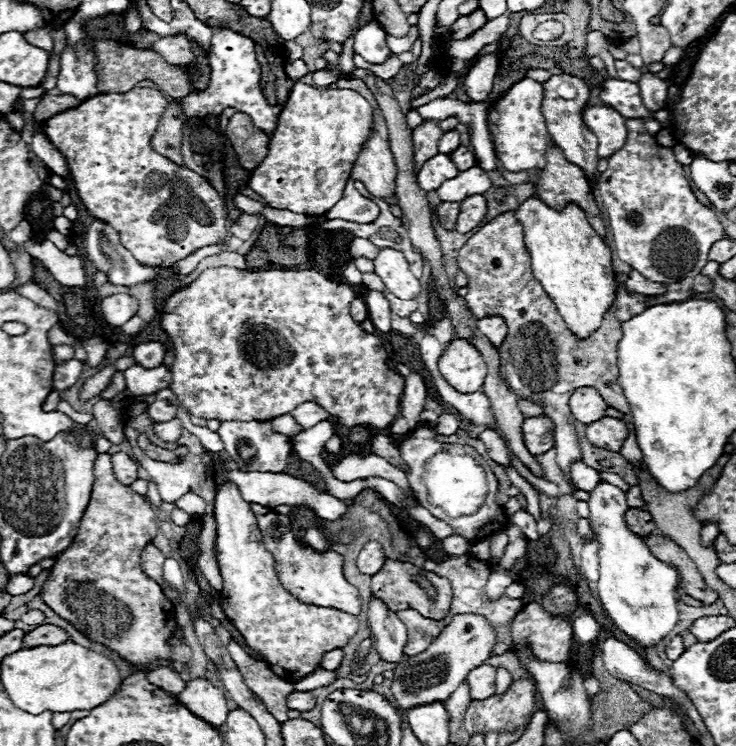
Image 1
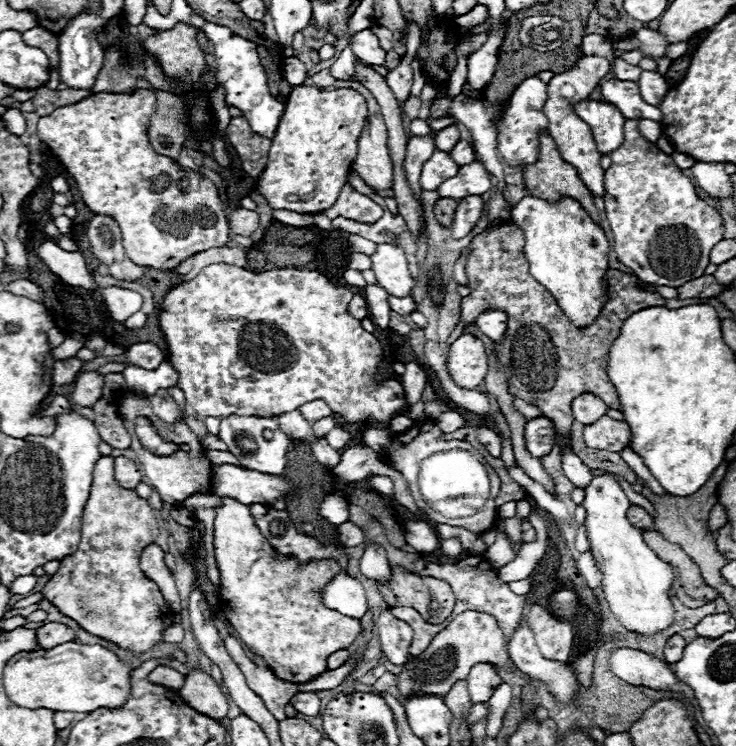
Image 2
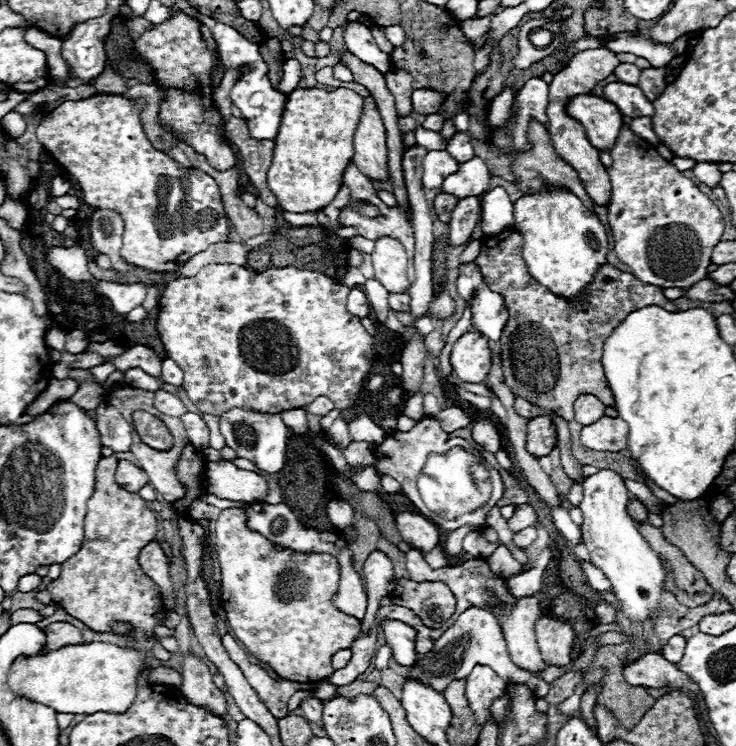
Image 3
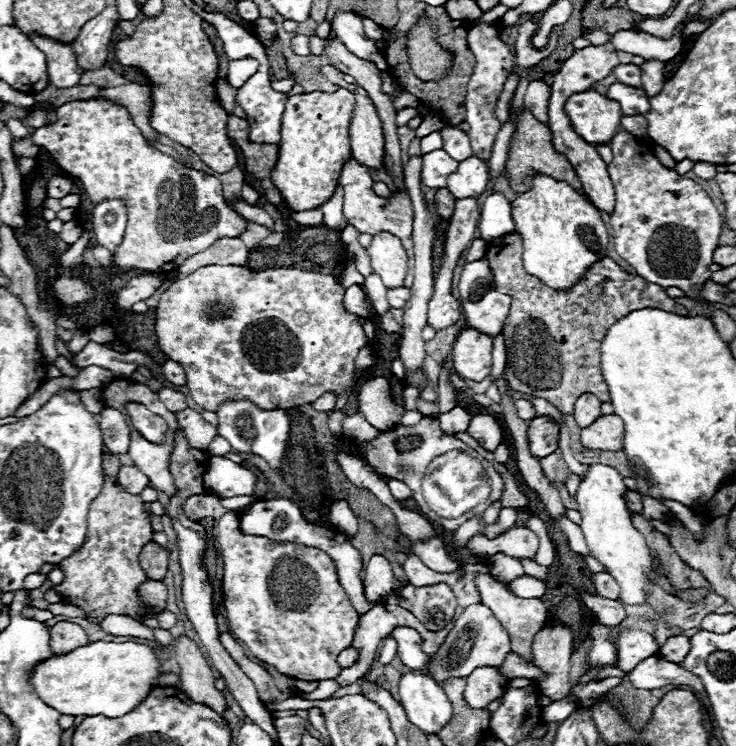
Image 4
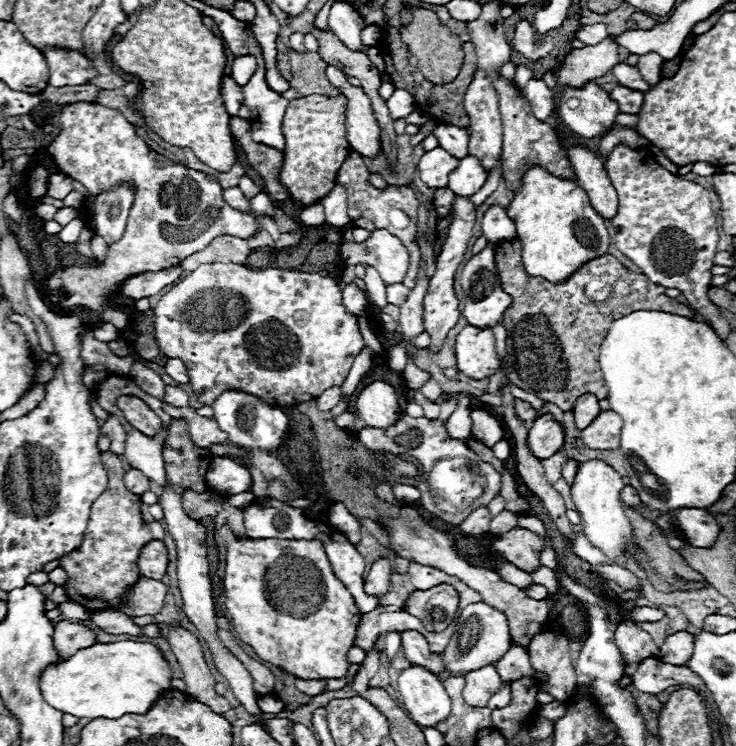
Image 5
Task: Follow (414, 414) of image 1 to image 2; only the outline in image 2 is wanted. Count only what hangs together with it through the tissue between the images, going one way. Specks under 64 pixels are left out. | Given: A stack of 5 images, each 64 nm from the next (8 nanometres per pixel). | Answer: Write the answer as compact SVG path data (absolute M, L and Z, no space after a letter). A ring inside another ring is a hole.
M408 360L404 366L406 366L406 372L402 374L400 382L404 386L404 394L406 394L408 404L414 404L422 398L422 390L426 386L426 372L418 364L418 360Z

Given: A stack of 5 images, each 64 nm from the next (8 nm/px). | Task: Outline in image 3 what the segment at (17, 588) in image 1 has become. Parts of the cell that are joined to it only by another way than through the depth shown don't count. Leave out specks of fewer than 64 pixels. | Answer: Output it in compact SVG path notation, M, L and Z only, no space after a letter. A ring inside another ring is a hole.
M28 574L28 576L22 576L20 582L18 582L18 592L30 592L30 590L36 590L40 586L42 578L38 574Z

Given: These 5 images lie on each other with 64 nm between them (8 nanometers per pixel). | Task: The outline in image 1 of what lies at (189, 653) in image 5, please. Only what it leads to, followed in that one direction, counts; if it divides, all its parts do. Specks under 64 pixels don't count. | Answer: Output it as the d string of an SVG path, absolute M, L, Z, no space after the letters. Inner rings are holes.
M194 678L186 682L186 688L178 694L178 700L192 710L196 716L204 718L212 726L222 726L226 716L228 716L228 706L224 692L212 686L204 678Z

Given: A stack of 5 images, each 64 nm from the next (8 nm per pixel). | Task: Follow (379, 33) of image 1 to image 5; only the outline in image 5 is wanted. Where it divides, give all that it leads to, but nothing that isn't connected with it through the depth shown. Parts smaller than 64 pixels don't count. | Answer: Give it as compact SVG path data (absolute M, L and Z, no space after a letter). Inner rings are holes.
M334 2L328 16L328 30L334 32L350 50L362 50L360 32L364 30L364 22L360 14L346 2Z

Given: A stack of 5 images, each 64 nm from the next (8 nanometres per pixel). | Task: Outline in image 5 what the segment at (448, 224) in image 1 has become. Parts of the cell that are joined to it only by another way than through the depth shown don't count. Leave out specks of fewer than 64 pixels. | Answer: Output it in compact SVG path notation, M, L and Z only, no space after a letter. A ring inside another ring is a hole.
M450 188L436 190L436 194L434 194L436 214L438 214L438 216L448 216L448 214L452 212L452 200L454 200L454 192L452 192Z

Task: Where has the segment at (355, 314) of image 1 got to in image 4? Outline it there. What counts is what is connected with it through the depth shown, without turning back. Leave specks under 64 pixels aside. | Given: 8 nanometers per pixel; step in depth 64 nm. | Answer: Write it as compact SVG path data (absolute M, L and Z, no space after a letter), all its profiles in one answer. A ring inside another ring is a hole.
M350 286L344 292L344 308L350 314L356 314L360 318L368 318L370 316L370 302L366 298L366 292L362 290L362 286Z

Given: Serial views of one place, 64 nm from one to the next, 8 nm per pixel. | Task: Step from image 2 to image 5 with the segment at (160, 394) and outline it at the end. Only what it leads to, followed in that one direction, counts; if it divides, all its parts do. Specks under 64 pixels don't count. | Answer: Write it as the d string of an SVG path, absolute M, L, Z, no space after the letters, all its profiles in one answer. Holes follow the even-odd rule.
M166 386L164 400L172 406L188 406L188 394L180 386Z

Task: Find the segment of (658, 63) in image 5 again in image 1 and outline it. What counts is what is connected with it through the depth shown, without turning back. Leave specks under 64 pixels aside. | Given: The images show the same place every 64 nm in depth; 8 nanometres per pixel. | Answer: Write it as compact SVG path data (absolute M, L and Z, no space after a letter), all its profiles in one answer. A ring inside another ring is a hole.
M644 74L638 82L640 86L640 96L646 108L650 108L652 112L662 110L666 106L666 98L668 98L668 84L654 76L654 74Z

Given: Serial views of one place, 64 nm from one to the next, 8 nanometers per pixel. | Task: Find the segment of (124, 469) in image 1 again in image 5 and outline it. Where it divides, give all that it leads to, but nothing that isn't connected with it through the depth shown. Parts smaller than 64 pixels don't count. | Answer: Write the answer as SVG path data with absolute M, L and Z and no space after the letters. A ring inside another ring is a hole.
M132 468L124 474L124 484L132 494L138 494L138 496L150 490L150 480L144 474L140 474L140 470L132 470Z

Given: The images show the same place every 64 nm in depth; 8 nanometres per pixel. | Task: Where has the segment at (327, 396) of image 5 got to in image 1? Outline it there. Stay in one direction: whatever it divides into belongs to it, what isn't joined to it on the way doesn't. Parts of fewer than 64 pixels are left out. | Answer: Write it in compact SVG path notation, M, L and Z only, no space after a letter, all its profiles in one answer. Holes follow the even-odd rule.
M304 402L304 404L300 404L296 410L292 410L292 416L304 428L312 428L320 420L328 420L330 418L330 414L320 404L316 404L316 402Z

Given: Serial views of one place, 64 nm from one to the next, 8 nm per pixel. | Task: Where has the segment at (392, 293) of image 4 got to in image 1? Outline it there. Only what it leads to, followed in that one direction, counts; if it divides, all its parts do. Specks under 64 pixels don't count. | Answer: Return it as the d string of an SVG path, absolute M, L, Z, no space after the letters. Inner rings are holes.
M386 294L386 298L388 298L388 302L390 302L390 308L392 308L392 312L394 314L398 314L398 316L402 316L402 318L408 318L414 310L416 310L416 300L400 300L400 298L396 298L394 294Z

